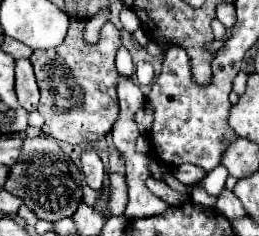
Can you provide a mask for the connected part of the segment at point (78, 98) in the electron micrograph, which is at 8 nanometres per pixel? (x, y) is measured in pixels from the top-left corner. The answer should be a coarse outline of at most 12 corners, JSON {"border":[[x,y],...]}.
{"border":[[71,18],[59,48],[31,56],[43,132],[77,146],[119,114],[107,22],[99,44]]}

